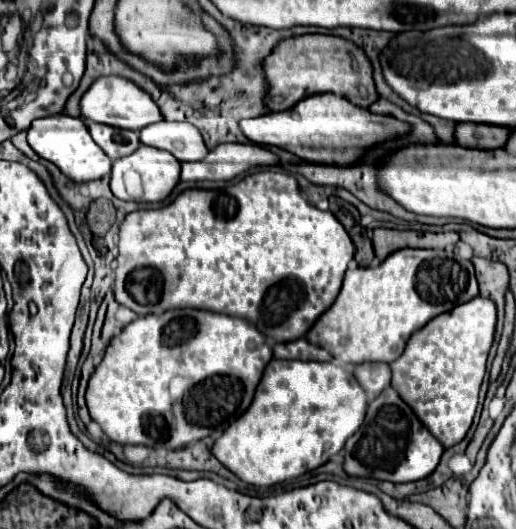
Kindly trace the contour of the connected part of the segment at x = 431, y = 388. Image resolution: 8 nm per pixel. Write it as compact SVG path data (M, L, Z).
M476 296L474 300L460 304L458 308L444 312L442 316L436 316L434 320L430 320L430 324L426 324L426 328L414 332L414 336L410 336L406 344L404 354L390 364L392 388L398 388L398 394L408 400L410 408L416 412L422 424L434 434L434 438L442 442L444 448L458 444L472 426L472 418L478 406L478 392L486 376L488 354L494 342L494 332L496 332L496 304L492 300Z

